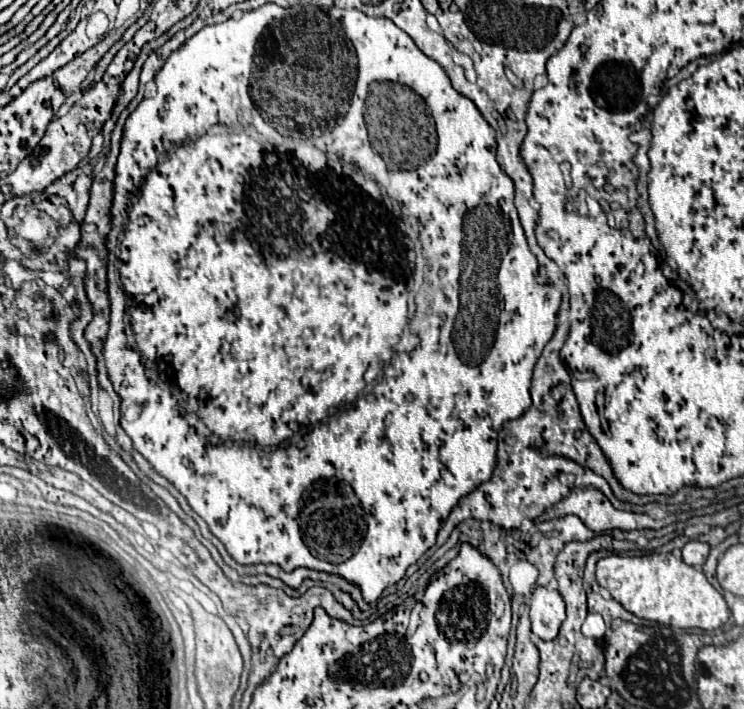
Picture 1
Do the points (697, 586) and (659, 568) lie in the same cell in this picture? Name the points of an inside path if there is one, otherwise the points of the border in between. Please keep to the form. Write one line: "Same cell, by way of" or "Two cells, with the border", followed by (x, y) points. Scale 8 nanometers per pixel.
Same cell, by way of (677, 585)

